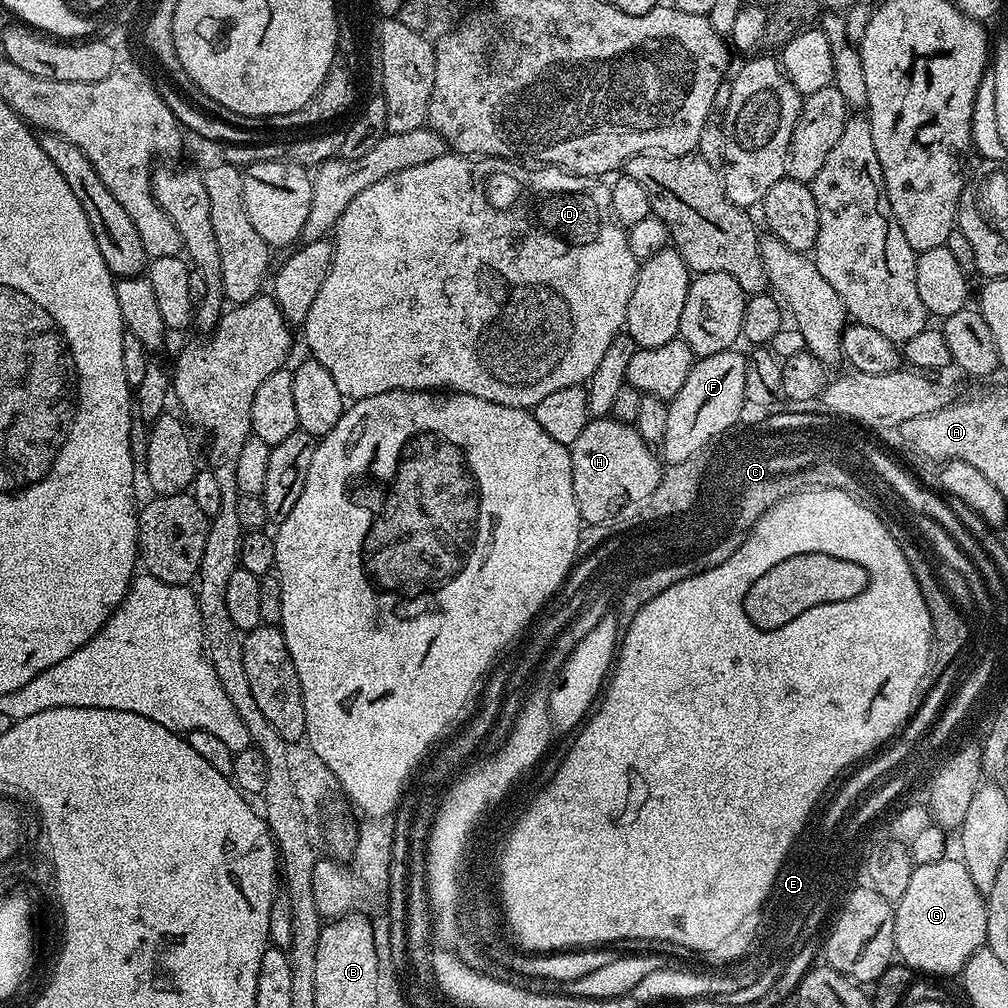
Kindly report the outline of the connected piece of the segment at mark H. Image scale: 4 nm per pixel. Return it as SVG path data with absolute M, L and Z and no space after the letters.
M611 418L589 419L586 430L578 434L570 451L574 498L578 502L580 519L585 525L598 526L601 516L621 504L621 499L637 500L658 492L662 479L661 457L652 453L655 451L631 424Z

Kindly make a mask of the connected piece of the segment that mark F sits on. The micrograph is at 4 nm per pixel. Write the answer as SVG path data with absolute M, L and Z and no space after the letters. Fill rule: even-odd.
M736 351L699 357L692 365L690 378L686 378L682 390L678 390L676 397L668 404L666 434L662 441L662 456L668 464L692 459L696 451L707 449L715 436L716 440L737 427L736 419L740 411L746 408L744 391L748 356Z

